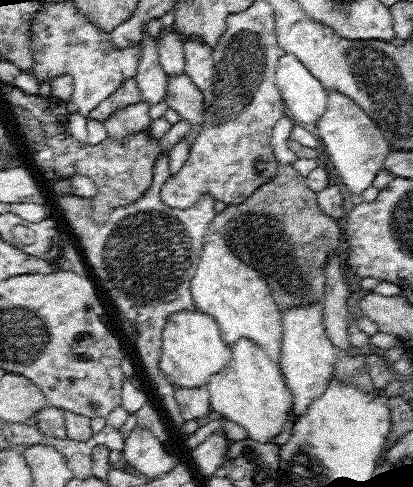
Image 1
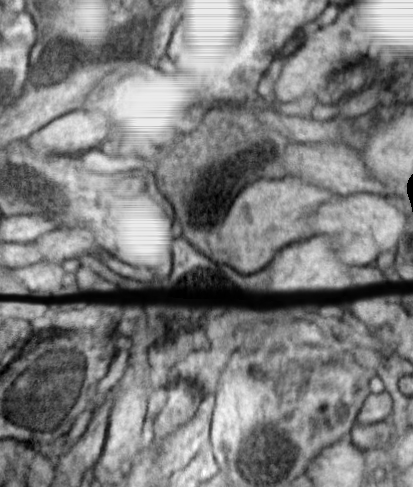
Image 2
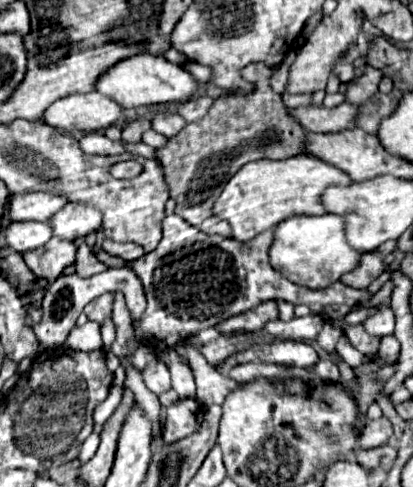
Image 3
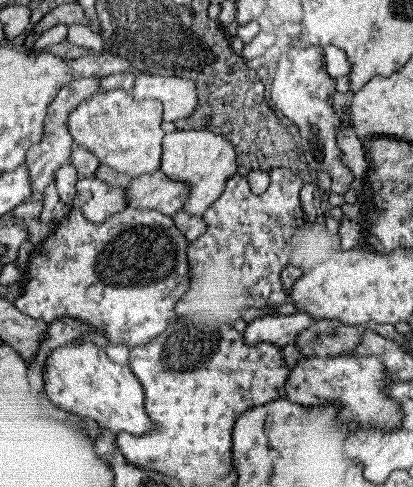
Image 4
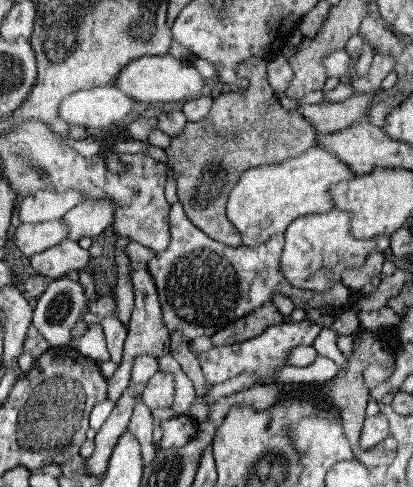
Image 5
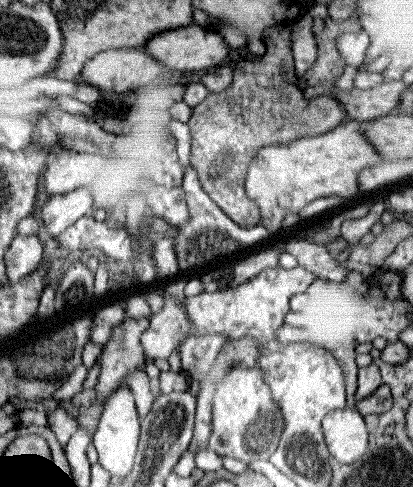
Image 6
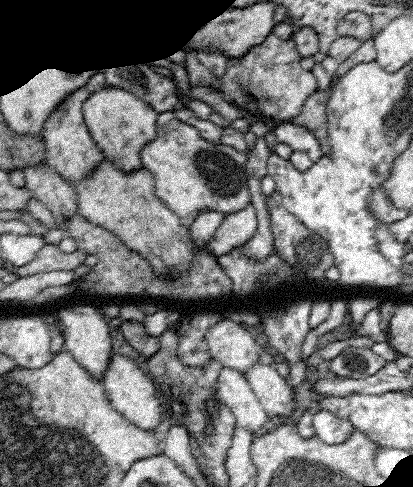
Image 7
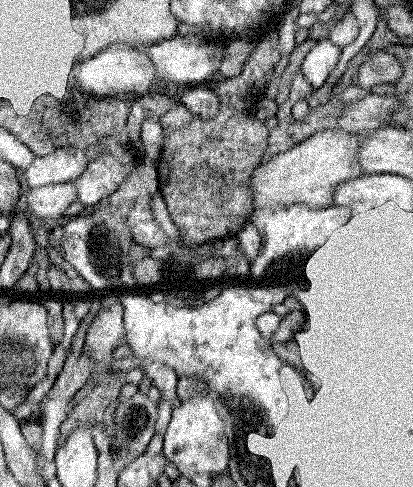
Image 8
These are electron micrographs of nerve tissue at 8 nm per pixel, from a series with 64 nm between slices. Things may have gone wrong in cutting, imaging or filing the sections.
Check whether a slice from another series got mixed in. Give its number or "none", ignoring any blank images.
4

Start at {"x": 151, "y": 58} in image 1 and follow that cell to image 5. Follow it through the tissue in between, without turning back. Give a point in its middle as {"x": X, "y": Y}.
{"x": 54, "y": 263}

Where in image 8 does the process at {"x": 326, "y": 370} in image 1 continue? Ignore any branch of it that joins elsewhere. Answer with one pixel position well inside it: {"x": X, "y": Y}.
{"x": 394, "y": 150}

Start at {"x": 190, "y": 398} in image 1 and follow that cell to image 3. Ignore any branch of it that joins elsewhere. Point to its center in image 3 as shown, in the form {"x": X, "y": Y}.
{"x": 371, "y": 267}

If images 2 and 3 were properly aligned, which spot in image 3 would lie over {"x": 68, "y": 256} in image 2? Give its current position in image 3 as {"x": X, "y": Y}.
{"x": 69, "y": 237}

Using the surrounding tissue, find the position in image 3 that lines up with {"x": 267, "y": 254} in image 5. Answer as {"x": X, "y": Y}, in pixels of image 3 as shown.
{"x": 262, "y": 247}

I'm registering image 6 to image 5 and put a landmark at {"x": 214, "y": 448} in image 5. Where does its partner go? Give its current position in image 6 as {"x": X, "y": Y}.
{"x": 211, "y": 400}

